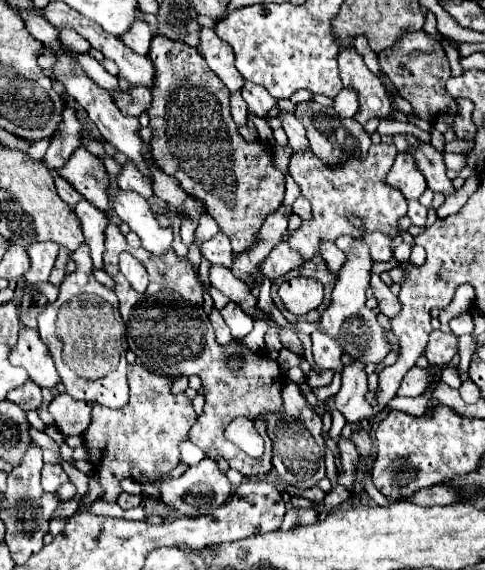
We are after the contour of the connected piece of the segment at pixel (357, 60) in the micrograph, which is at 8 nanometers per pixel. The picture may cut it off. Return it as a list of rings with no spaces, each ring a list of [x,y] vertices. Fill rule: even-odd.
[[[342,49],[338,53],[338,65],[340,65],[342,83],[348,85],[350,89],[358,91],[360,107],[358,107],[358,113],[354,119],[360,125],[364,125],[372,117],[382,119],[382,117],[390,117],[390,115],[396,121],[406,121],[406,115],[402,111],[392,109],[382,79],[364,65],[364,59],[360,53]]]

